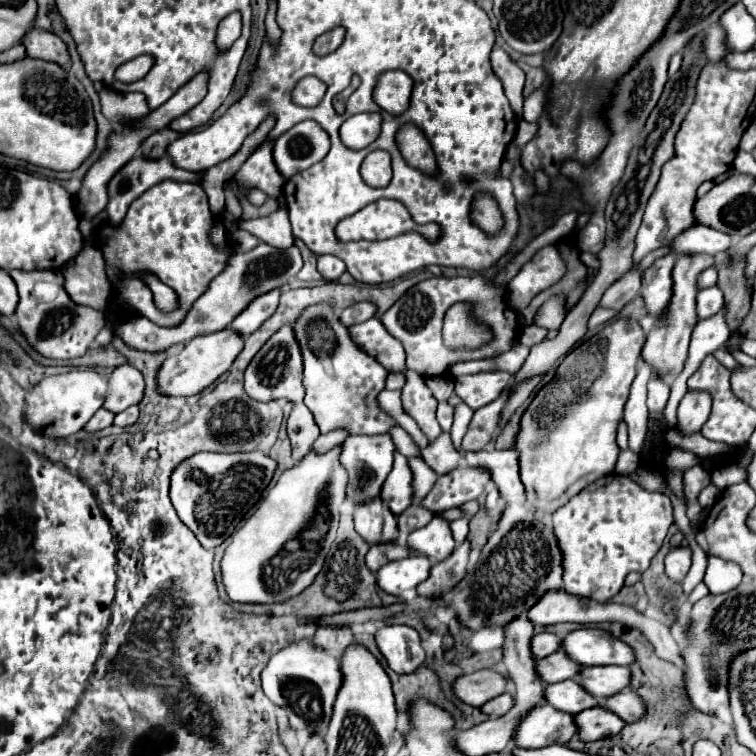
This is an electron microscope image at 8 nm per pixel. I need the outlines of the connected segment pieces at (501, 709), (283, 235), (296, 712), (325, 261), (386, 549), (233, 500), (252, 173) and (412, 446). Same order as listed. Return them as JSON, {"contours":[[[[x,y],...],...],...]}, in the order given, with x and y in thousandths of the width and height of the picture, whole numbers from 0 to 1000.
{"contours":[[[[663,918],[663,921],[642,929],[634,939],[636,939],[639,944],[644,944],[644,947],[665,947],[676,934],[679,934],[676,918]]],[[[369,275],[356,286],[319,294],[319,302],[327,307],[335,307],[335,312],[340,312],[345,320],[358,323],[364,328],[382,328],[390,317],[385,310],[385,296],[377,275]]],[[[393,847],[358,868],[351,886],[345,889],[351,921],[380,939],[382,955],[390,966],[401,963],[406,968],[430,971],[438,950],[438,937],[451,907],[448,873],[435,862],[417,857],[414,847]]],[[[430,336],[419,341],[419,357],[430,370],[446,370],[456,360],[456,349],[446,339]]],[[[530,717],[491,720],[491,725],[488,725],[485,735],[483,735],[483,743],[493,757],[499,757],[507,746],[512,746],[517,741],[525,741],[525,738],[538,738],[544,733],[546,733],[546,728],[538,720],[530,720]]],[[[266,598],[245,611],[239,611],[229,630],[224,656],[229,669],[242,688],[261,709],[269,725],[282,728],[292,717],[298,717],[329,675],[345,661],[345,648],[361,632],[364,608],[351,603],[348,598],[324,598],[324,601],[276,601]]],[[[351,185],[311,230],[311,238],[316,241],[321,257],[329,249],[343,249],[361,262],[369,262],[374,257],[377,235],[372,233],[372,228],[361,214],[361,198],[358,198],[361,190],[364,190],[361,185]]],[[[524,562],[517,566],[516,575],[522,587],[524,595],[537,604],[557,603],[557,595],[546,583],[544,577],[533,569],[529,563]]]]}

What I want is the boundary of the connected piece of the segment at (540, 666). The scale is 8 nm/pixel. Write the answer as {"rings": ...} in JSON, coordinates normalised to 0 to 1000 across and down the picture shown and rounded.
{"rings":[[[742,857],[731,862],[731,868],[721,868],[710,873],[710,894],[716,894],[721,905],[761,897],[763,892],[766,892],[766,878],[758,876],[753,868],[747,868]]]}

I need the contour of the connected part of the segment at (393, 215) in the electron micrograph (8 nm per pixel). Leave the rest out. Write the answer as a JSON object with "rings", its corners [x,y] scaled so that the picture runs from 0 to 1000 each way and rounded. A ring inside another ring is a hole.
{"rings":[[[499,265],[451,291],[444,302],[451,317],[509,317],[552,304],[552,296],[530,267]]]}

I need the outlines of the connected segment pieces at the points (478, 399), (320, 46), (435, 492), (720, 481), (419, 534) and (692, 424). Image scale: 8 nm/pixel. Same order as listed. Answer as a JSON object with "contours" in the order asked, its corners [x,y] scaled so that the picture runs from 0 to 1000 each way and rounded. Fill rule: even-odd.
{"contours":[[[[634,492],[623,497],[607,497],[602,503],[602,521],[623,542],[634,542],[636,537],[644,537],[660,526],[673,505],[676,495],[671,492]]],[[[446,34],[446,37],[440,37],[440,40],[430,42],[430,45],[425,45],[425,48],[417,53],[414,69],[417,69],[419,74],[430,74],[430,71],[446,66],[446,63],[451,61],[454,50],[456,50],[456,37]]],[[[607,616],[589,630],[581,630],[573,648],[560,659],[560,669],[570,677],[589,677],[594,672],[607,672],[620,661],[631,661],[644,640],[649,638],[642,619]]],[[[975,614],[975,619],[972,619],[972,616],[956,616],[956,619],[951,619],[951,622],[943,622],[943,627],[940,627],[940,638],[943,638],[951,648],[956,648],[959,643],[967,643],[967,640],[972,640],[972,638],[983,638],[983,635],[985,635],[983,614]]],[[[583,680],[573,683],[573,688],[565,696],[544,704],[538,709],[538,720],[549,730],[581,743],[589,741],[602,728],[602,714],[597,709],[594,688],[589,688]]],[[[909,519],[898,534],[896,553],[903,571],[922,571],[935,558],[940,545],[938,519]]]]}

